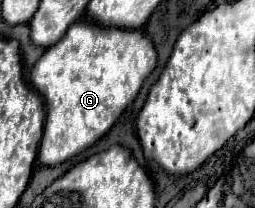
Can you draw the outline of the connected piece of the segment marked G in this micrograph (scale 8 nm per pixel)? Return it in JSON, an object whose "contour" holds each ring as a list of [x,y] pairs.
{"contour":[[[78,21],[36,61],[30,81],[46,103],[44,135],[38,149],[42,165],[60,165],[104,137],[134,101],[156,65],[156,51],[142,31],[106,29]]]}

